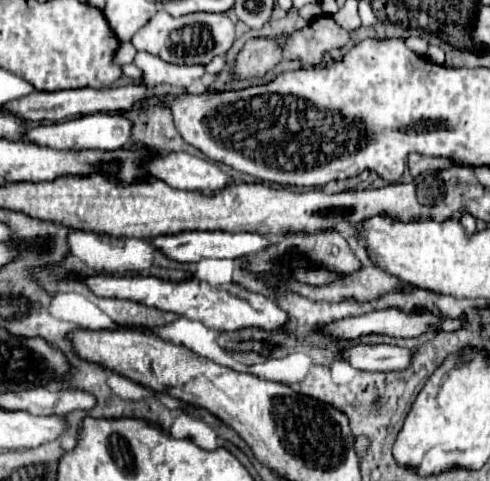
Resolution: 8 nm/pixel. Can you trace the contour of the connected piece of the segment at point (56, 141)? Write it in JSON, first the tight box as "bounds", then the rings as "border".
{"bounds":[23,114,129,150],"border":[[[89,114],[75,120],[65,120],[57,124],[39,124],[27,128],[23,140],[47,146],[53,150],[119,150],[129,140],[129,120],[121,114]]]}

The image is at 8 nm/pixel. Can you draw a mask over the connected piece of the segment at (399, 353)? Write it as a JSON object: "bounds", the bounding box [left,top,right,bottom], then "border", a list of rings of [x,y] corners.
{"bounds":[339,344,411,372],"border":[[[355,344],[343,348],[339,356],[349,366],[359,370],[389,372],[389,370],[403,370],[405,366],[409,366],[411,350],[389,344]]]}

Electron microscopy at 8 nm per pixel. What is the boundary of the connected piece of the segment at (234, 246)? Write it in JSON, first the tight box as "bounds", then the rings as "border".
{"bounds":[151,230,269,262],"border":[[[193,230],[193,232],[179,232],[179,234],[161,234],[155,236],[151,240],[151,244],[163,252],[169,260],[175,262],[199,262],[203,258],[241,258],[247,256],[251,252],[259,252],[263,248],[269,246],[269,240],[261,234],[253,234],[253,232],[201,232],[201,230]]]}

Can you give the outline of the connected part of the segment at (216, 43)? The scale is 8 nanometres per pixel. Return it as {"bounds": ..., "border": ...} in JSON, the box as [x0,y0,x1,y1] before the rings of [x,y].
{"bounds":[133,12,235,64],"border":[[[167,12],[155,14],[135,36],[133,46],[137,50],[145,50],[153,56],[169,64],[209,64],[215,54],[225,54],[235,42],[235,24],[229,20],[227,14],[213,14],[213,12],[195,12],[173,18]]]}

